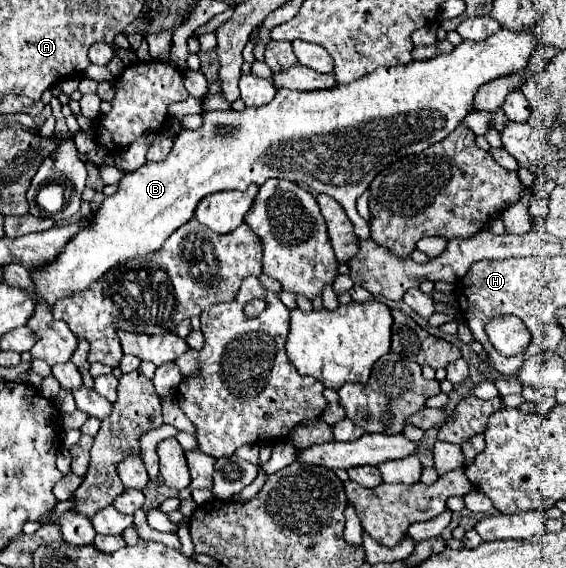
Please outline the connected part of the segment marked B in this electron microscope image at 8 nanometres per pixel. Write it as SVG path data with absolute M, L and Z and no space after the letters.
M533 28L529 30L523 30L523 32L507 32L507 30L499 30L497 34L489 36L489 40L485 42L461 42L459 46L455 46L455 50L451 54L443 54L443 56L437 56L437 58L431 58L431 60L423 60L423 62L409 62L409 64L401 64L401 66L391 66L391 68L377 68L373 74L365 76L365 78L359 78L357 82L351 82L347 86L335 86L335 88L329 88L329 90L315 90L315 92L301 92L301 90L289 90L289 88L277 88L277 94L275 98L261 106L261 108L245 108L243 112L235 112L235 110L215 110L215 112L205 112L203 114L203 126L197 128L197 130L181 130L181 134L175 138L175 146L171 150L171 154L163 160L163 162L145 162L141 168L137 168L135 172L129 172L121 182L119 182L119 192L115 196L109 196L103 200L101 208L95 212L93 216L93 222L91 222L91 228L85 228L81 230L81 234L77 234L73 238L73 242L69 242L65 246L65 250L59 254L59 258L49 264L49 268L41 268L41 270L35 270L31 272L33 276L33 282L37 286L37 294L49 304L49 308L53 306L53 302L61 296L67 296L71 292L77 292L77 290L85 290L91 282L95 282L97 278L101 278L111 266L115 264L121 264L123 260L129 260L133 256L143 256L143 254L151 254L155 250L159 250L163 246L163 242L171 236L171 232L175 232L179 226L183 226L189 218L193 218L193 212L195 212L195 206L201 198L213 194L213 192L221 192L221 190L247 190L247 186L251 182L255 184L263 184L267 178L285 178L285 180L291 180L291 182L297 182L297 184L303 184L303 186L309 186L317 192L325 192L329 196L333 196L337 202L341 202L341 206L345 208L349 220L353 222L355 226L355 234L359 240L369 240L371 238L371 232L369 232L369 224L359 216L357 212L357 200L359 196L369 188L371 180L391 162L395 162L397 158L401 156L407 156L407 154L419 154L423 152L425 148L433 146L435 142L441 142L443 138L447 138L449 134L457 128L457 126L463 121L465 116L472 111L473 102L475 102L475 94L479 90L479 86L491 82L493 78L499 78L499 76L507 76L511 72L517 72L521 68L527 66L531 54L535 52L537 48L537 40L535 40L535 34L533 34Z

